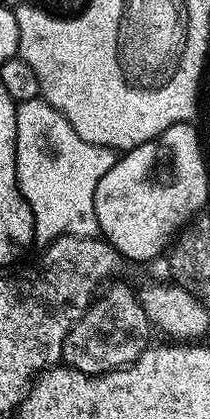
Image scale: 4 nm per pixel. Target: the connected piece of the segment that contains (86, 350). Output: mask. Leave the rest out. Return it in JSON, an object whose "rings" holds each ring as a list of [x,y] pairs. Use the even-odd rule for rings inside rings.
{"rings":[[[113,282],[98,295],[73,324],[72,330],[63,342],[61,360],[68,367],[79,370],[88,376],[101,376],[105,372],[116,372],[139,358],[144,348],[150,347],[151,325],[143,310],[138,293],[132,292],[125,284]],[[110,287],[110,288],[109,288]],[[109,288],[109,289],[108,289]]]}

